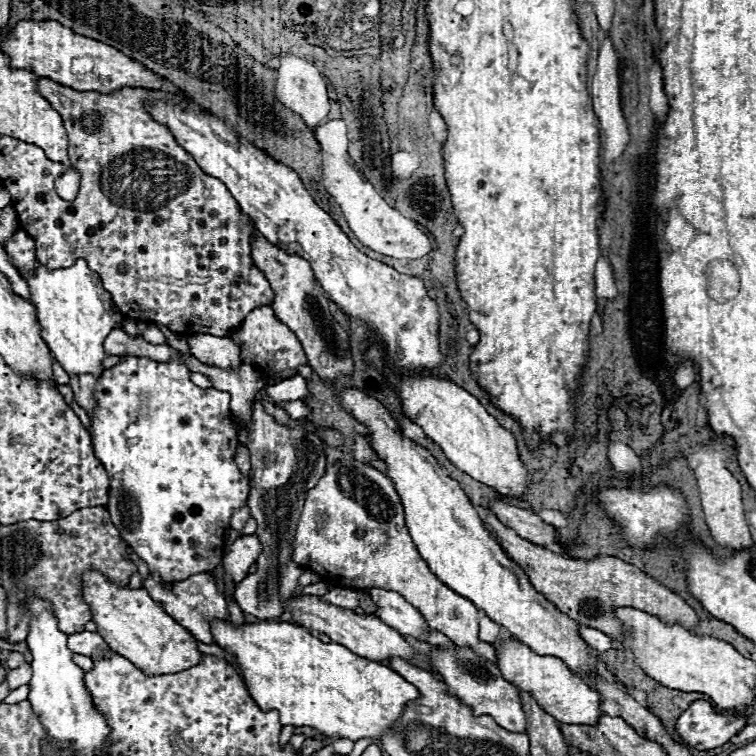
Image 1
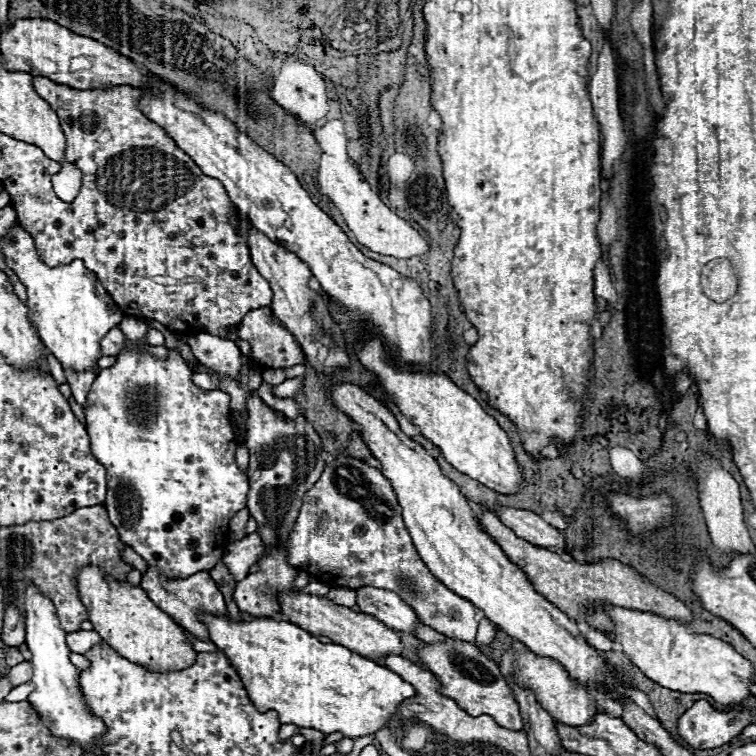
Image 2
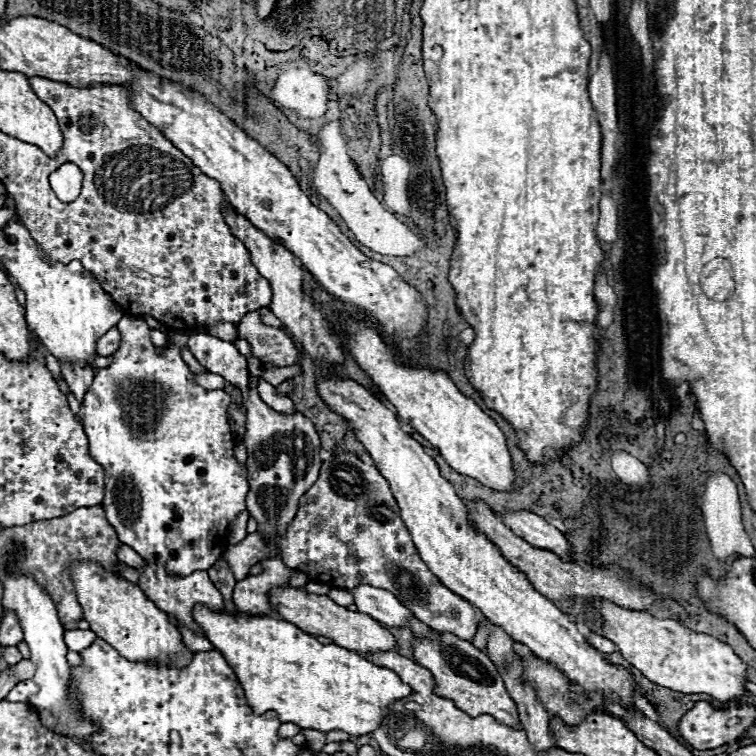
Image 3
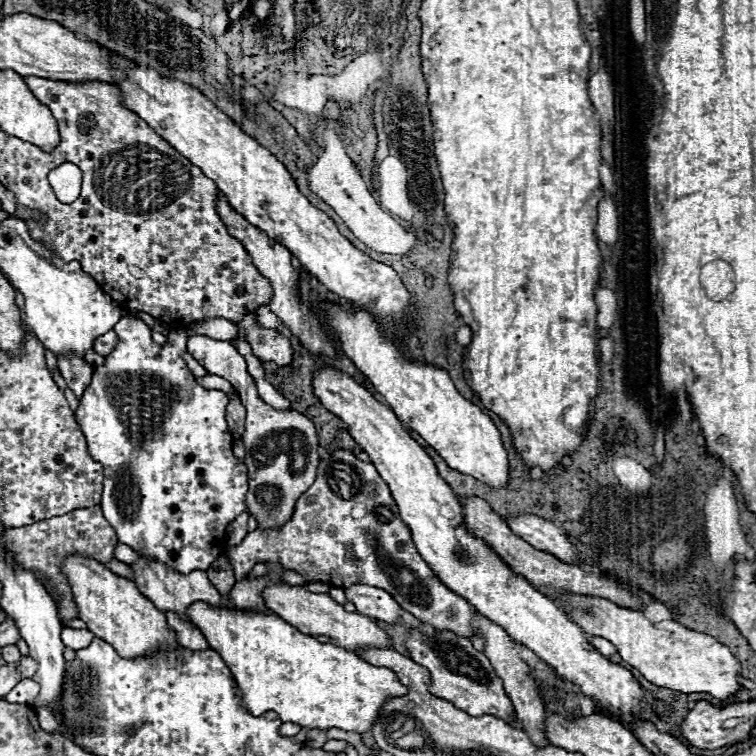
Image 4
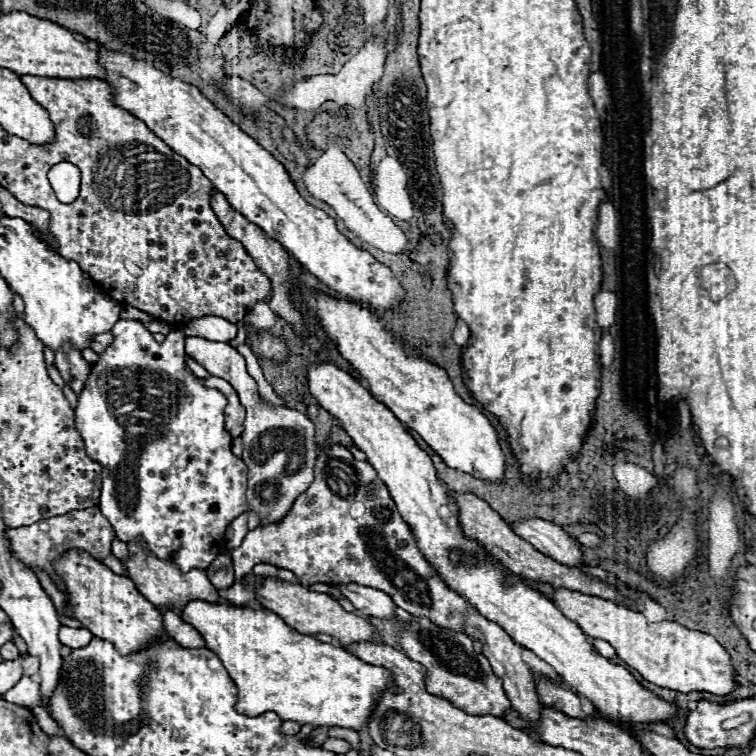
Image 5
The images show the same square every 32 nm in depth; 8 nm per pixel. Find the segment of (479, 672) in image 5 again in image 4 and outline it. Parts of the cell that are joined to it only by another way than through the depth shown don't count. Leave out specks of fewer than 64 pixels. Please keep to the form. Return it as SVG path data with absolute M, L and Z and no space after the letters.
M422 622L422 626L410 628L404 640L410 658L430 672L430 692L438 698L450 700L456 708L468 712L470 716L492 714L508 724L514 720L514 706L502 688L502 680L496 676L492 664L482 652L476 652L470 638L458 636L450 630L438 630L432 624Z

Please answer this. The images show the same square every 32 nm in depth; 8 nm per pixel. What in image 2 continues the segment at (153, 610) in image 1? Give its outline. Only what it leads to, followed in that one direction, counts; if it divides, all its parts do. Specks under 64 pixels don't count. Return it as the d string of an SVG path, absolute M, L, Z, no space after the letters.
M82 566L76 574L78 596L86 608L88 620L94 626L94 632L100 634L120 656L126 656L134 664L142 664L148 670L184 670L196 660L196 652L186 642L184 630L162 612L142 588L132 586L130 582L114 580L106 576L98 566Z

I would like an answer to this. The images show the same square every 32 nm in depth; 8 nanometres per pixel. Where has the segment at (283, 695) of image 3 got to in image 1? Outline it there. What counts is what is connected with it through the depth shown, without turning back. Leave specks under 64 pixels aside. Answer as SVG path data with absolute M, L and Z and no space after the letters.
M210 620L212 638L214 642L230 656L236 658L236 664L242 672L244 684L252 696L252 700L258 704L262 712L278 710L280 722L286 726L310 726L324 736L336 736L348 738L352 742L360 738L372 738L378 740L378 736L386 730L390 730L396 720L402 714L402 708L408 700L414 700L420 696L420 692L406 682L400 674L390 670L384 664L372 662L368 658L352 654L342 644L326 644L320 642L316 636L312 636L306 628L296 626L292 622L278 622L278 620L258 620L250 624L234 626L228 620Z

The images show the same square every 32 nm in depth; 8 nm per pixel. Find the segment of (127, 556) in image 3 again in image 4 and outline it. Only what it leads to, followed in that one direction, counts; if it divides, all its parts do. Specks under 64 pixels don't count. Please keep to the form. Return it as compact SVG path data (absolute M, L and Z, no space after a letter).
M116 544L116 546L114 546L114 558L118 558L120 562L126 562L126 564L132 564L132 562L136 562L138 556L132 552L130 546L126 546L126 544Z

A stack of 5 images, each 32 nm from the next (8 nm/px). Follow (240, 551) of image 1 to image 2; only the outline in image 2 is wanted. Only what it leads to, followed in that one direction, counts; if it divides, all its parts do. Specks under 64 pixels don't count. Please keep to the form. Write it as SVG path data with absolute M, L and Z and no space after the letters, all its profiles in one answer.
M254 532L254 534L248 534L246 538L238 540L236 544L230 544L226 548L226 554L224 554L224 562L228 566L228 570L232 572L234 580L240 582L248 576L248 568L252 564L256 564L262 556L264 556L264 546L262 546L262 540L260 536Z

